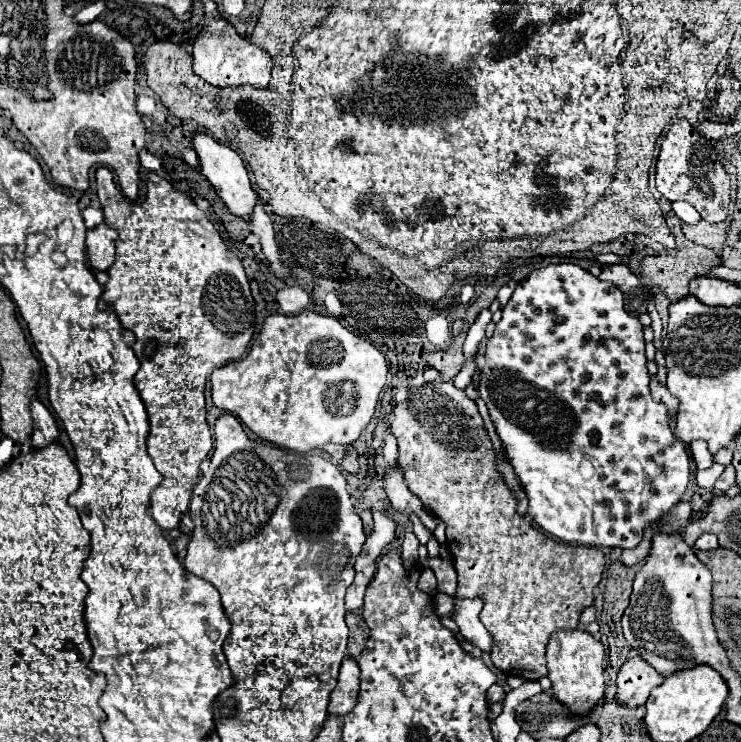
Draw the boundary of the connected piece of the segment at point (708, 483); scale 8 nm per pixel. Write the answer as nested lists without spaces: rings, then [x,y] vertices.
[[[713,462],[713,466],[711,468],[707,468],[707,470],[697,470],[697,484],[701,486],[701,488],[713,488],[713,484],[715,484],[715,480],[723,474],[723,470],[725,470],[725,466],[721,466],[721,464],[715,464]]]

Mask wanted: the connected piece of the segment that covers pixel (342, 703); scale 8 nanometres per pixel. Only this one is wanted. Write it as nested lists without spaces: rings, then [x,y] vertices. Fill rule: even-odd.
[[[343,658],[337,688],[331,692],[329,714],[347,716],[349,710],[355,708],[357,696],[359,696],[359,666],[353,658]]]

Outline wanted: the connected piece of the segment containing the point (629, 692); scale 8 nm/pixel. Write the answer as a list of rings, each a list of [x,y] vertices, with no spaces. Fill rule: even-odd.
[[[641,656],[629,658],[617,674],[617,704],[635,708],[647,702],[653,688],[663,682],[663,676],[649,666]]]

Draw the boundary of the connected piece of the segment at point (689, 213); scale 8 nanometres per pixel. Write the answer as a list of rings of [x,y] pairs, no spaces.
[[[673,202],[673,212],[681,218],[681,222],[685,222],[685,224],[697,224],[699,220],[701,220],[701,216],[699,216],[699,212],[691,206],[691,204],[687,204],[687,202]]]

